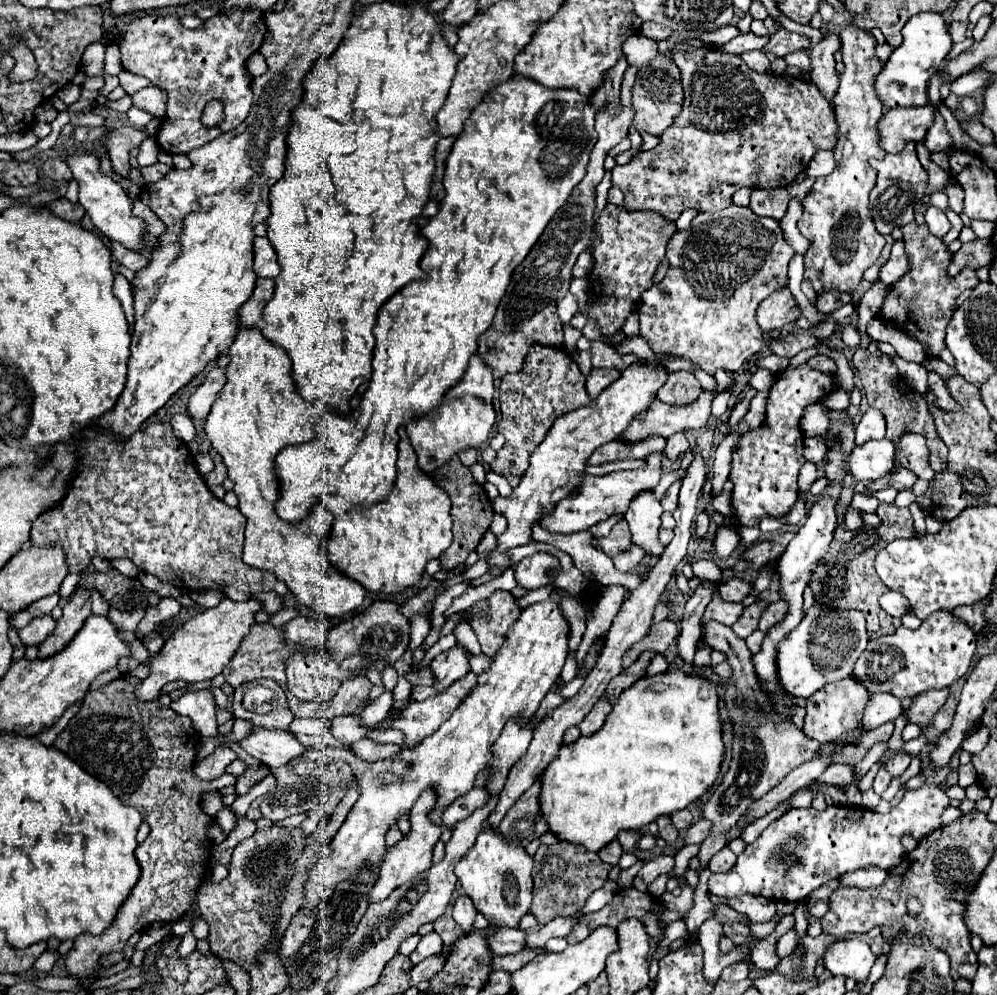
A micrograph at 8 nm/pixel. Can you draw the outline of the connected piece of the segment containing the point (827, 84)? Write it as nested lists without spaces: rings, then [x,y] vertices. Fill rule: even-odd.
[[[826,32],[824,40],[816,44],[810,52],[814,72],[812,72],[812,82],[818,86],[822,96],[834,106],[834,90],[838,88],[838,78],[840,74],[836,72],[836,62],[834,62],[834,52],[840,50],[840,40],[836,34]]]

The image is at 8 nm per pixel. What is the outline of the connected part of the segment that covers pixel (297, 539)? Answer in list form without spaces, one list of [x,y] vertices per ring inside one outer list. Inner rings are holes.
[[[258,326],[240,328],[236,334],[236,340],[230,346],[230,364],[226,366],[226,378],[228,380],[222,392],[218,392],[216,402],[212,404],[212,410],[206,418],[204,432],[206,432],[206,438],[210,440],[210,446],[222,456],[222,462],[228,468],[228,478],[234,480],[234,492],[240,500],[238,510],[248,518],[242,560],[248,566],[268,570],[278,580],[284,580],[300,606],[312,608],[314,612],[320,612],[330,618],[354,614],[366,600],[366,590],[358,582],[340,574],[326,556],[324,542],[330,533],[333,521],[330,510],[324,504],[318,504],[308,520],[302,520],[302,524],[294,524],[294,526],[282,522],[274,512],[274,502],[278,500],[278,488],[280,488],[276,474],[274,474],[274,456],[284,446],[308,442],[316,436],[314,426],[312,426],[312,412],[294,388],[292,362],[288,354],[284,352],[284,348],[268,342],[268,338],[262,336]]]

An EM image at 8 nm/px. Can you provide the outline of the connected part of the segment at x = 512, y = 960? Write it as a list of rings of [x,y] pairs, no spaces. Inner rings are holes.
[[[524,948],[516,954],[510,954],[510,956],[494,956],[494,964],[492,968],[494,970],[508,970],[508,972],[514,972],[518,968],[522,968],[524,964],[528,964],[530,960],[534,960],[534,956],[538,956],[542,952],[542,948]]]

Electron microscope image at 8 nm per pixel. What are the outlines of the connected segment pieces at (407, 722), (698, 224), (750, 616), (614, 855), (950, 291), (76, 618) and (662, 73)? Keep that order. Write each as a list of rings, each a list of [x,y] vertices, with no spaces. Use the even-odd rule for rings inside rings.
[[[468,672],[464,678],[446,688],[446,692],[440,692],[424,702],[412,702],[402,714],[402,720],[396,720],[392,724],[406,734],[406,744],[402,746],[416,746],[422,738],[436,732],[440,724],[448,720],[448,716],[458,708],[458,702],[462,702],[476,688],[476,680],[478,676],[474,672]]]
[[[730,204],[720,212],[698,214],[690,228],[678,230],[670,238],[666,252],[670,268],[666,278],[642,294],[638,308],[642,338],[656,356],[690,358],[708,374],[714,374],[718,368],[736,372],[762,348],[764,334],[756,324],[756,308],[766,296],[788,286],[788,264],[794,254],[794,248],[784,238],[780,220],[754,216],[750,208],[738,204]]]
[[[754,602],[754,604],[750,604],[748,608],[744,608],[742,616],[740,616],[740,618],[736,620],[736,624],[732,626],[732,630],[736,632],[736,636],[740,636],[740,638],[750,636],[750,634],[758,628],[758,618],[760,618],[760,614],[762,614],[764,608],[766,608],[764,602]]]
[[[614,840],[614,842],[610,842],[608,846],[604,846],[598,854],[600,854],[600,858],[602,858],[602,860],[606,860],[608,864],[616,866],[616,864],[618,864],[618,860],[620,860],[620,856],[622,856],[622,846],[618,844],[618,840]]]
[[[910,222],[902,228],[902,234],[904,234],[910,270],[888,288],[884,306],[880,308],[880,316],[890,320],[910,336],[914,336],[924,346],[928,358],[940,360],[940,352],[946,350],[944,330],[956,310],[956,300],[964,290],[976,286],[978,278],[972,268],[962,268],[958,276],[950,276],[946,272],[946,268],[950,266],[950,256],[954,256],[954,252],[948,250],[942,238],[930,236],[926,224]]]
[[[82,588],[72,594],[70,602],[62,608],[62,612],[64,614],[58,620],[58,626],[54,628],[54,632],[38,646],[38,658],[50,658],[60,650],[64,650],[74,640],[78,630],[84,626],[84,620],[88,616],[92,614],[108,616],[108,604],[96,590]]]
[[[658,54],[648,68],[642,68],[636,74],[636,82],[632,86],[632,100],[634,100],[634,128],[638,132],[648,132],[654,136],[660,136],[660,132],[664,132],[666,128],[670,128],[670,124],[674,122],[674,118],[678,116],[678,112],[682,110],[684,104],[684,92],[682,92],[682,80],[680,80],[680,70],[678,66],[664,54]]]

